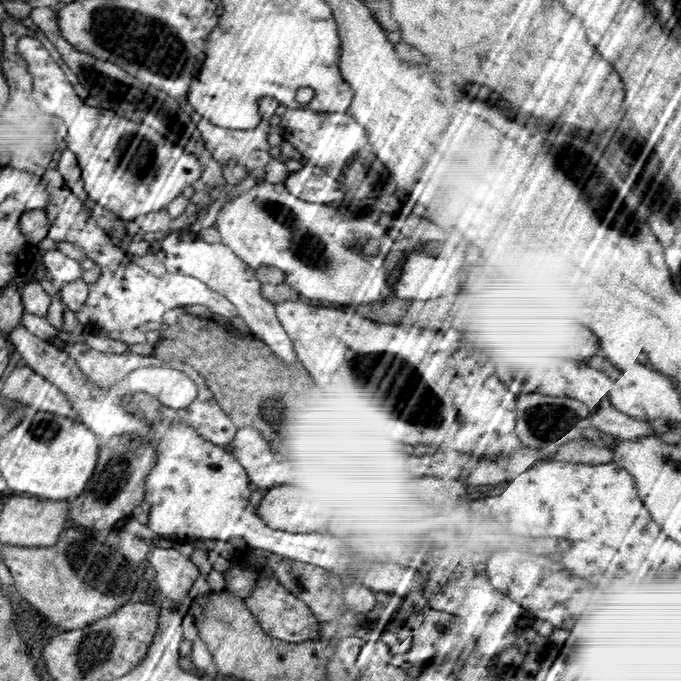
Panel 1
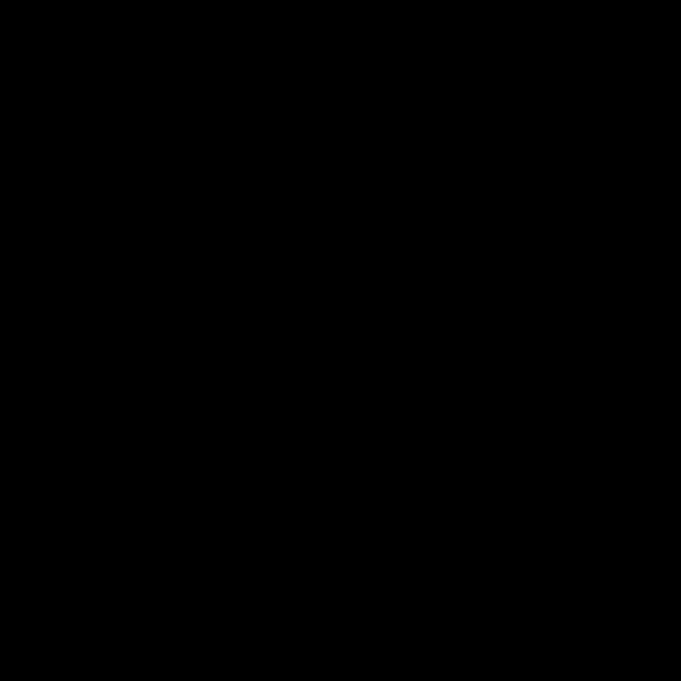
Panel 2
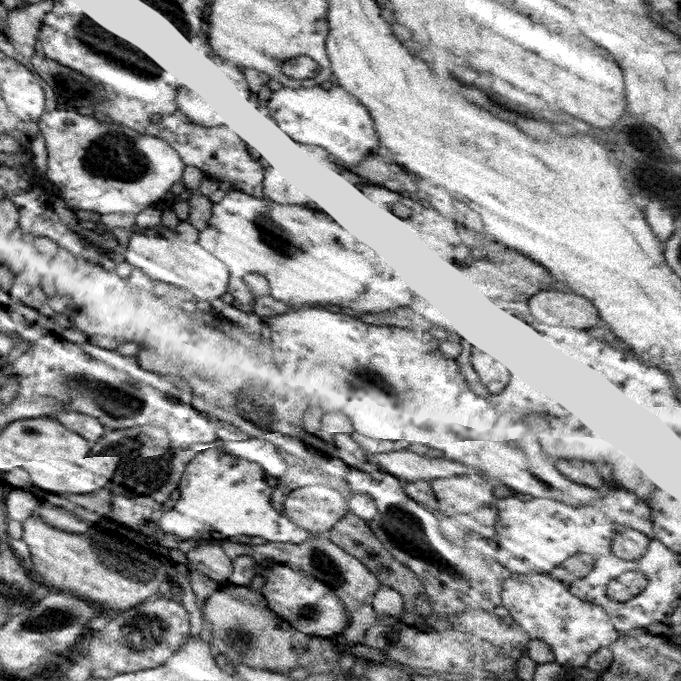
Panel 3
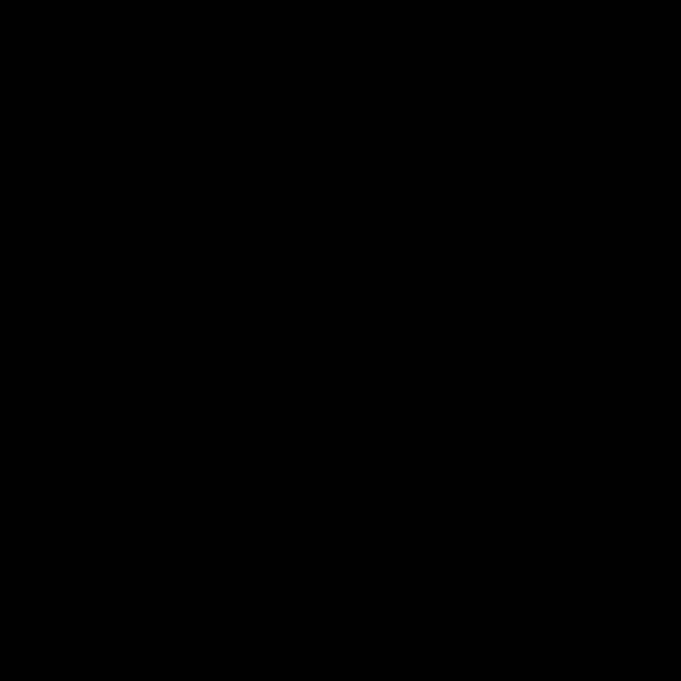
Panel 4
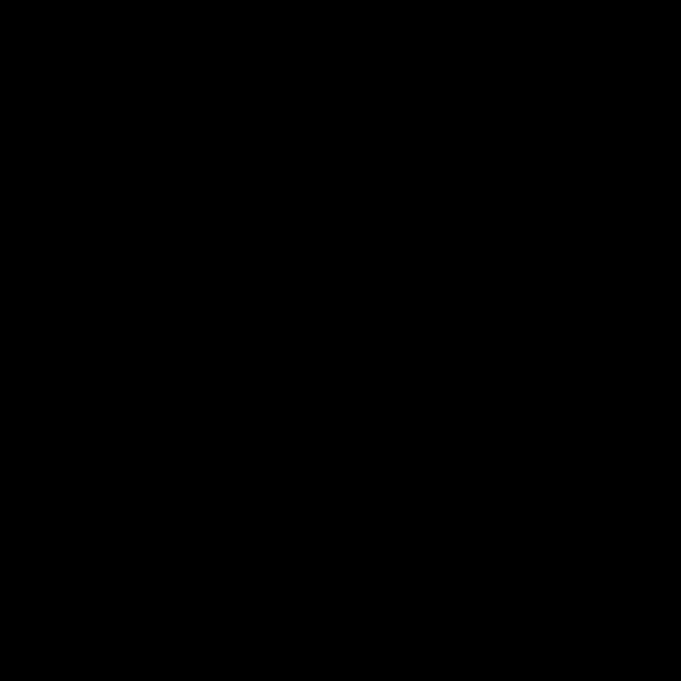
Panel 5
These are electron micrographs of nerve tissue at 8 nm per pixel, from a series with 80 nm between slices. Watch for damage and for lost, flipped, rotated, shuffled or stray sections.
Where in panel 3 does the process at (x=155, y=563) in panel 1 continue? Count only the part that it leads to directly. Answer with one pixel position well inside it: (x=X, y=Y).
(x=208, y=559)

